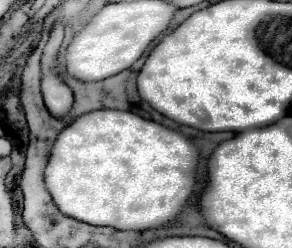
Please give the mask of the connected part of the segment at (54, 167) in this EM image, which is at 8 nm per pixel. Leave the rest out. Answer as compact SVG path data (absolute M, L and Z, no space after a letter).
M96 110L78 116L68 128L64 128L64 132L60 132L44 176L48 192L52 192L56 206L66 216L94 226L144 232L162 228L180 216L196 184L196 164L198 148L182 132L146 120L134 112Z

